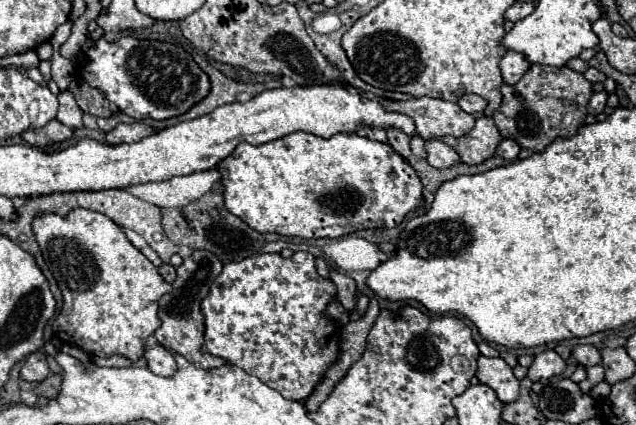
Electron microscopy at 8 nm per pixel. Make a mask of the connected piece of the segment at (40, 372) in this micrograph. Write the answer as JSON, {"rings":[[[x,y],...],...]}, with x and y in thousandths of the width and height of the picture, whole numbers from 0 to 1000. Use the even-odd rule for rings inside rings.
{"rings":[[[63,826],[50,831],[50,835],[41,845],[31,882],[35,882],[35,892],[41,892],[41,896],[53,896],[53,901],[69,896],[69,892],[79,882],[75,854],[72,854],[72,835],[63,831]]]}

